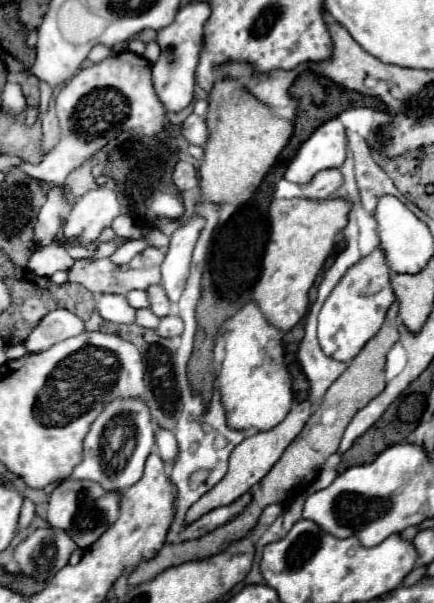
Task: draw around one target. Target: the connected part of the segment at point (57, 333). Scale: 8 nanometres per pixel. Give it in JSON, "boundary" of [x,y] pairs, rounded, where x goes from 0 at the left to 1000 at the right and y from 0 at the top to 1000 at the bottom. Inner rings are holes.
{"boundary":[[[131,512],[131,516],[118,516],[71,549],[71,556],[58,562],[58,579],[62,585],[94,585],[113,579],[122,569],[136,569],[154,559],[173,559],[187,549],[191,549],[191,532],[177,522],[150,512]]]}

